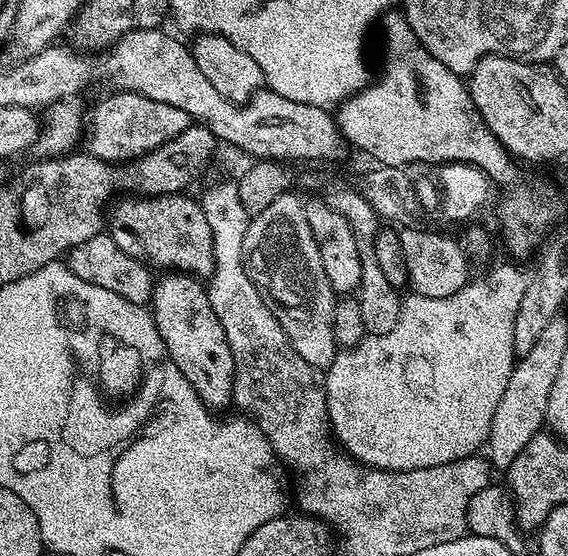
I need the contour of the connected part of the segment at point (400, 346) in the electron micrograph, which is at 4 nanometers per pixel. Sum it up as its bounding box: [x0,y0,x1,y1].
[325,293,501,473]

